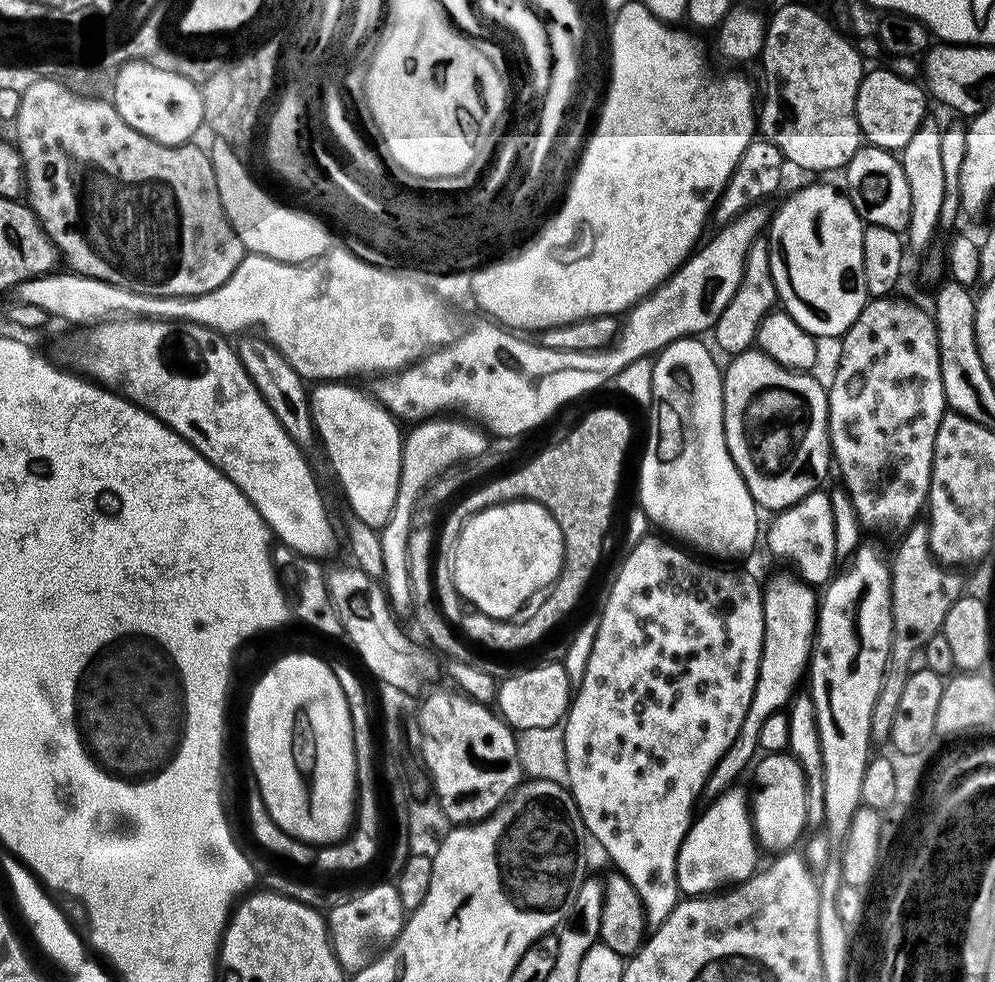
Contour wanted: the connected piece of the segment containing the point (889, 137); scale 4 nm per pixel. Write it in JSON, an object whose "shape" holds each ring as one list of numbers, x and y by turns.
{"shape":[[891,67,876,68,865,71,862,82,858,86,858,98,856,99,856,117,858,118,858,126,860,127,860,135,871,147,885,148,887,152,899,153,910,138,915,136,915,132,926,117,924,111,924,96,926,100,926,92,923,87,919,88,916,80,907,80,892,71]]}

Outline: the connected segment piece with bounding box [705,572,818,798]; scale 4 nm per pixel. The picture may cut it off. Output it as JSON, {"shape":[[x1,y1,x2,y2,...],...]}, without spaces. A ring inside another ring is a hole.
{"shape":[[780,572,777,576,772,576,763,585,762,591,764,593,764,645,762,646,762,654,760,655,760,669,758,670,758,678,756,679,756,689,752,695,750,702,750,710,746,714,746,718,742,722,742,730,738,734,738,738,732,743,731,749,723,755,715,766,715,770,708,776,705,784,705,793,709,797,715,798,721,792,727,791,733,784,731,784,742,772,742,770,749,764,754,754,759,749,759,734,763,722,766,721,770,715,781,711,780,692,791,693,796,683,799,682,800,676,805,675,809,659,812,655,812,642,816,635,816,614,818,611,818,592,813,585,805,584,800,579,799,575,791,574,787,576,786,573]]}

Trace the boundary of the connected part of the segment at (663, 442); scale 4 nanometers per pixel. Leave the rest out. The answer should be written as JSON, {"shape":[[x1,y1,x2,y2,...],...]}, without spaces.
{"shape":[[700,338,676,340,670,346,663,348,655,357,652,398,654,409,656,408,656,421,652,424,652,433,648,436,648,445,644,448,644,457,640,460,640,504,638,504,638,508,639,511,645,512,648,515,649,521,655,527,657,524,658,527,665,528,669,532,669,534,667,533,669,537,677,536,677,538,672,538,675,538,677,541,685,540,685,542,680,541,685,545,693,544,693,546,688,546,695,549,697,553,707,554,712,558,720,558,716,556,744,556,755,546,756,535,759,532,761,535,762,532,762,524,760,528,760,520,756,517,758,505,752,501,750,490,746,486,742,474,736,469,735,462,730,458,730,450,726,446,726,438,724,437,724,378,722,368,721,365,716,365,716,360,712,357,713,349,711,347,708,349,702,341,703,339]]}

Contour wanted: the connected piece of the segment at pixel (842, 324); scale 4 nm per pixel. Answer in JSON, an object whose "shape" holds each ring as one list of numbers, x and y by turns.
{"shape":[[812,184,809,188,800,188,780,210,775,212,770,220,770,233,776,239,776,249,772,252,772,273,770,279,772,285,776,288,776,294,779,303,782,305,783,311,788,313,790,318,794,318,794,322,798,322,798,326,802,326,802,330,806,330,811,336,817,337,822,335,834,335,843,337,845,332,850,330,850,326,858,318,858,314,862,314,864,305,868,303,870,297,866,290,866,274,864,273,864,259,862,258,862,238,864,237,865,223,861,220,860,215,856,212,852,201,848,199,843,191,840,192,836,188,831,188,828,184]]}

